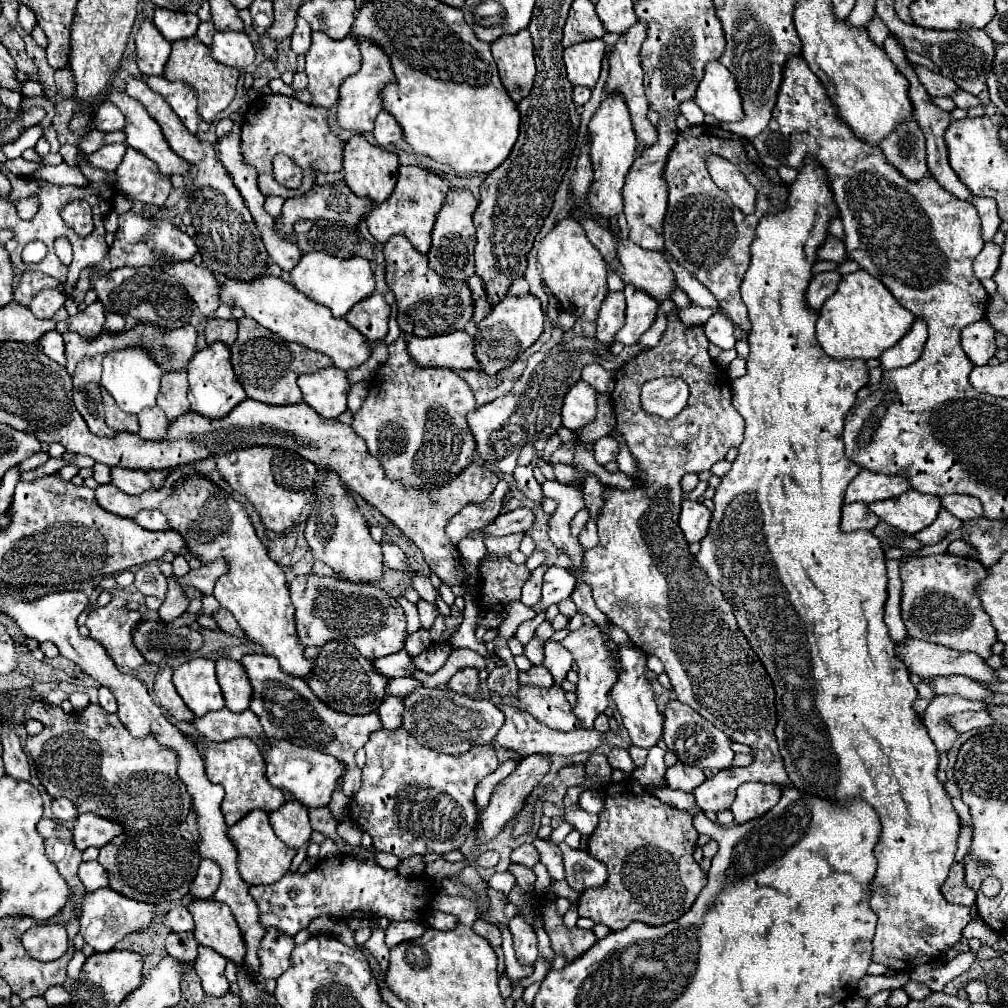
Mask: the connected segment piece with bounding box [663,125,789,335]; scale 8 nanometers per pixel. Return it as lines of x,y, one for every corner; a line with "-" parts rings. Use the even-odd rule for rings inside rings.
689,125
679,133
677,143
667,157
663,179
669,187
669,205
663,233
667,253
715,295
721,311
747,335
751,325
747,319
747,307
739,295
739,285
749,267
749,245
753,243
755,225
759,219
769,213
777,213
775,205
781,205
783,209
787,207
789,187
781,181
777,169
765,167
759,161
759,155
749,139
735,137
733,133
711,125
-
707,153
717,153
729,161
735,161
745,179
757,189
755,213
745,215
741,209
735,209
731,197
727,197
727,193
723,193
713,183
703,161

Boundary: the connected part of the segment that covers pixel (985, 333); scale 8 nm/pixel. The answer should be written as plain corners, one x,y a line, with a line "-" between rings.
977,321
967,325
961,331
961,347
965,355
975,361
975,365
987,365
987,361
995,355
995,329
987,321

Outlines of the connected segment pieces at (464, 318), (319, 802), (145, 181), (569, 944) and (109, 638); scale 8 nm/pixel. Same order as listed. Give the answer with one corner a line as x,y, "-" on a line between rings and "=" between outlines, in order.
403,235
391,237
383,245
385,281
395,295
399,329
415,337
435,337
453,331
465,331
473,319
473,301
467,281
447,281
439,277
429,265
427,255
419,253
=
269,741
265,749
267,779
273,787
293,793
305,807
327,807
337,783
345,777
347,765
311,747
297,747
289,741
=
127,147
127,153
123,155
123,161
115,173
119,177
117,187
121,191
129,193
137,201
163,207
171,191
171,181
159,173
151,159
=
547,905
543,911
545,931
551,939
551,947
555,953
565,953
567,961
577,959
583,951
587,951
597,937
585,929
567,929
563,925
563,917
557,915
555,905
=
113,597
109,605
89,613
87,627
91,637
101,641
117,666
136,669
145,663
145,659
131,643
131,629
137,625
137,611
125,611
125,603
123,597

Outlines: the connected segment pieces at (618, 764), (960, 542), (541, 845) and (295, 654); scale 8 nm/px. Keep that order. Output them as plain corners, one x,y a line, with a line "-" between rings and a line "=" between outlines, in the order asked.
613,749
611,755
609,755
609,763
611,763
611,767
621,769
621,771
627,771
627,773
631,773
631,771
635,769
633,759
631,759
629,753
623,751
623,749
=
955,539
949,547
947,547
947,551
949,553
955,553
955,555
971,555
971,549
973,549
973,545
971,543
967,543
965,539
=
539,837
533,839
533,847
539,851
541,863
547,867
551,877
557,879
557,881
563,881
565,879
565,869
563,869
563,859
561,859
559,847
553,845
551,841
545,841
545,839
539,839
=
193,465
173,469
159,489
149,489
141,495
127,495
109,483
99,485
95,489
95,497
105,511
121,517
133,519
143,509
161,511
167,517
169,527
183,537
187,553
197,557
201,565
215,561
215,557
227,557
227,573
215,581
215,599
221,603
221,607
233,613
239,627
251,641
261,643
267,655
279,659
285,673
295,677
309,675
311,663
303,657
303,645
295,631
293,603
289,599
285,573
267,555
267,547
257,537
251,515
243,503
239,503
211,479
203,477

